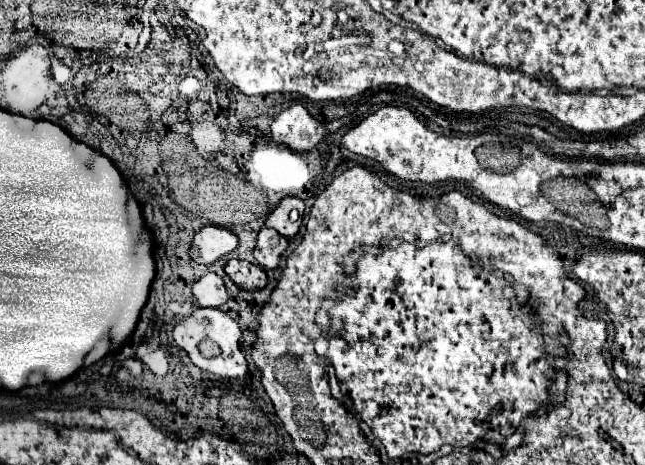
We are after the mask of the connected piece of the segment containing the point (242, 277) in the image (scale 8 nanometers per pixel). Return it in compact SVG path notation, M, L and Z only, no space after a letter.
M229 260L225 264L225 274L243 290L259 290L267 284L265 270L247 260Z

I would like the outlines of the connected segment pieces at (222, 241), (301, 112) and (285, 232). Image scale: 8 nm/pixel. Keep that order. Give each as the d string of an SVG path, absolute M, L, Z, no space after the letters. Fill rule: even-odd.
M205 226L193 236L189 256L199 264L213 264L217 258L233 252L237 244L237 236L227 228Z
M301 104L281 110L271 124L273 140L289 146L295 152L309 152L325 138L327 132L327 126L311 118L311 114Z
M283 198L279 202L279 206L265 220L265 226L277 230L285 238L293 238L299 232L303 210L305 210L303 200L299 200L299 198ZM295 214L297 214L297 218L295 218Z

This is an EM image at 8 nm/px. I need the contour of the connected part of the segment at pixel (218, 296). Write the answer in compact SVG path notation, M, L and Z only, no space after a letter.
M213 272L201 276L193 284L193 296L197 298L197 304L201 308L207 308L207 306L215 306L217 308L217 306L223 306L229 300L229 294L225 290L223 280Z

